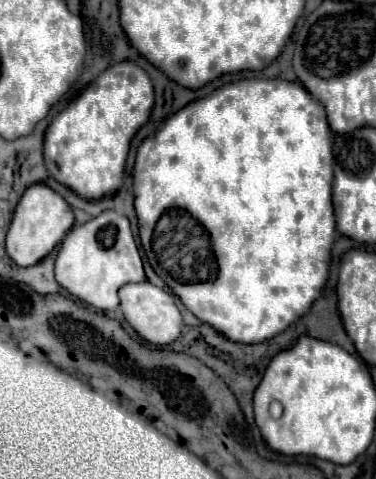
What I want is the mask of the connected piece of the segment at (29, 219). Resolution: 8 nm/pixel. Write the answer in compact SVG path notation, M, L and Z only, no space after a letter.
M43 183L31 185L27 187L27 191L23 193L21 201L15 207L13 221L7 231L7 255L11 255L11 259L21 267L35 265L45 255L49 255L55 249L55 245L63 241L71 225L73 225L73 209L67 205L67 201Z

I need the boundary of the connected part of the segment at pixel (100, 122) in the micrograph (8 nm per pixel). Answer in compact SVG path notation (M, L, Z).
M121 61L121 63L113 65L113 67L109 67L109 69L103 71L83 93L80 93L78 97L72 100L67 105L67 109L61 111L61 113L51 121L51 125L47 127L47 131L45 131L45 165L47 165L47 171L51 173L51 177L53 177L57 183L69 187L71 191L75 191L75 193L77 193L79 197L83 197L83 199L89 199L89 201L91 201L91 199L101 199L101 197L113 195L113 193L121 187L121 183L123 183L125 159L127 159L127 153L129 153L131 139L133 139L133 135L147 123L147 119L149 119L147 111L151 111L151 107L153 107L153 83L151 83L149 75L147 75L139 65L135 65L133 61Z

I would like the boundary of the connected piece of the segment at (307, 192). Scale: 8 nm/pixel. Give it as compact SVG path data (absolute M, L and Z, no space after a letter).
M253 78L253 79L241 79L237 83L229 83L229 85L223 85L221 89L217 89L215 93L211 93L209 97L203 97L203 99L197 99L193 103L189 103L187 107L179 109L175 115L168 117L157 133L153 137L146 138L139 149L137 149L137 159L135 159L135 169L133 169L133 193L135 193L135 211L137 211L137 219L139 219L139 237L141 239L147 239L147 243L141 243L143 249L145 249L145 255L151 263L151 267L155 269L155 273L167 283L167 287L183 301L183 305L197 317L201 319L203 323L209 323L215 331L219 331L221 335L225 335L227 339L231 341L237 341L237 343L263 343L263 341L269 341L273 339L275 335L283 333L291 323L295 323L299 317L303 317L313 301L321 295L321 289L325 287L327 283L327 277L329 277L329 257L331 257L331 247L333 247L333 241L335 241L335 213L333 213L332 203L332 185L333 185L333 167L335 165L335 158L333 151L331 150L331 129L327 125L327 117L325 117L325 109L323 105L299 83L299 81L285 81L285 79L277 78Z

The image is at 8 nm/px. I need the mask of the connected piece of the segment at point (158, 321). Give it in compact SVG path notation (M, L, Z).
M149 281L143 283L129 283L119 291L121 297L121 311L125 315L125 319L129 321L129 325L137 331L137 335L153 345L169 345L173 343L183 327L183 319L181 319L181 311L177 309L173 297L169 293L165 293L161 287L151 285Z

